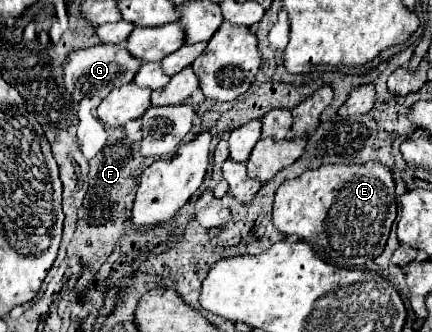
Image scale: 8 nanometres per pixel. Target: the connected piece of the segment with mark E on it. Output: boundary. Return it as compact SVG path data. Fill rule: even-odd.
M376 161L362 165L322 165L306 171L302 177L284 181L278 187L272 207L272 223L280 233L298 235L330 265L356 269L382 253L394 219L394 179Z

